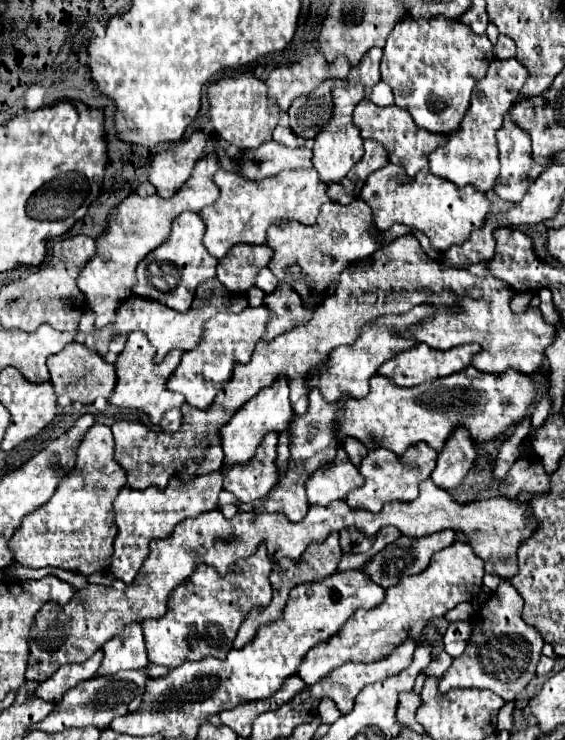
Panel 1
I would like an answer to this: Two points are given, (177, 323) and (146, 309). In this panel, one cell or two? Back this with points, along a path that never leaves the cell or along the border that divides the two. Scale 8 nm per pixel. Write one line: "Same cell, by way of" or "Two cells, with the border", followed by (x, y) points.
Same cell, by way of (156, 318)

